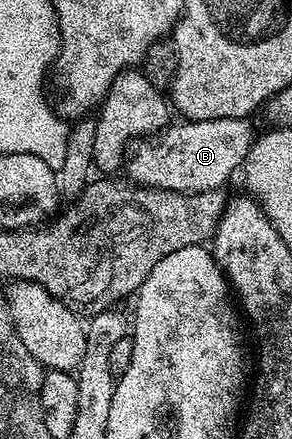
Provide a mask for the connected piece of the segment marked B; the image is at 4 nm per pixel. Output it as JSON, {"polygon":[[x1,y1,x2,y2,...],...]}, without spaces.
{"polygon":[[234,117,233,119,205,119,189,121,186,119,168,124,166,129,134,142,125,161,125,173,134,184,145,185,149,189,168,189,178,193,200,193,210,189,222,190,223,184,231,175,242,168,244,160,255,138,255,131,250,118]]}

